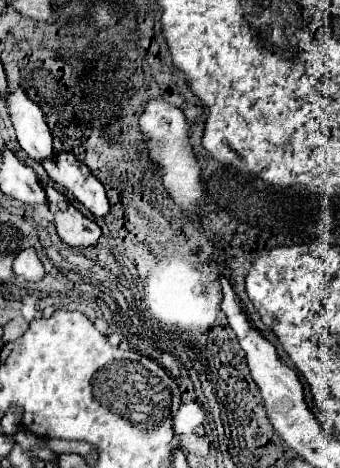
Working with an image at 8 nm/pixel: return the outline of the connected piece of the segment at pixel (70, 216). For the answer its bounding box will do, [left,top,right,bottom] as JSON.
[44,186,102,250]

